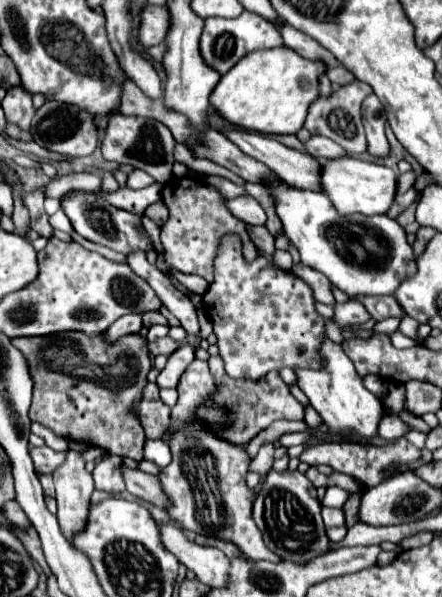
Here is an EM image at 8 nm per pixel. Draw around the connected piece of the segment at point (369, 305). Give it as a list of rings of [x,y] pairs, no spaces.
[[[355,295],[355,299],[359,299],[359,303],[363,303],[365,309],[369,309],[369,313],[375,321],[381,321],[385,317],[405,317],[403,309],[399,309],[399,303],[395,301],[393,295],[387,295],[387,297],[359,297],[359,295]]]

